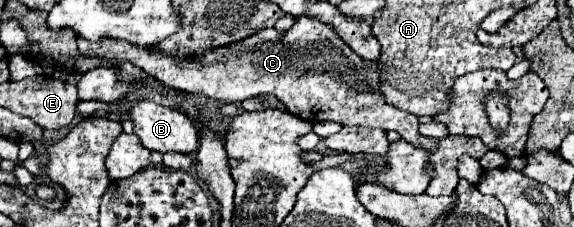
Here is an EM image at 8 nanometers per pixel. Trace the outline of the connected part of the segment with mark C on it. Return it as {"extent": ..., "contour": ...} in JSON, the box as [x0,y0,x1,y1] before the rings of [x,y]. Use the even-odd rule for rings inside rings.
{"extent":[78,16,490,196],"contour":[[[298,16],[294,26],[286,32],[278,32],[272,30],[274,34],[266,34],[266,30],[256,32],[250,38],[244,38],[240,42],[228,44],[228,46],[218,46],[218,48],[210,48],[206,50],[202,56],[172,56],[166,52],[156,52],[150,50],[150,46],[136,46],[132,42],[126,40],[114,40],[114,38],[102,38],[98,42],[88,42],[86,38],[78,38],[78,50],[80,54],[92,54],[92,56],[100,56],[100,58],[116,58],[116,60],[128,60],[134,66],[142,68],[144,72],[148,72],[150,76],[154,76],[158,82],[176,88],[176,90],[186,90],[192,94],[200,94],[200,96],[208,96],[214,100],[222,100],[222,102],[244,102],[248,98],[256,98],[256,96],[266,96],[272,94],[276,96],[280,102],[286,104],[290,114],[296,114],[308,122],[316,122],[316,120],[334,120],[334,122],[342,122],[344,126],[366,126],[366,128],[380,128],[380,130],[396,130],[406,142],[410,142],[416,148],[422,148],[428,152],[428,168],[432,168],[434,176],[426,188],[426,194],[430,196],[452,196],[458,184],[458,158],[462,154],[468,154],[472,158],[482,158],[490,148],[486,144],[482,144],[480,138],[468,138],[468,136],[446,136],[446,138],[428,138],[422,136],[418,132],[418,118],[410,112],[404,112],[392,104],[388,104],[384,100],[384,94],[380,92],[380,68],[378,62],[374,60],[364,60],[356,54],[352,54],[352,48],[348,48],[348,44],[344,44],[344,40],[340,40],[340,36],[336,34],[336,30],[330,24],[320,22],[318,18],[310,18],[310,16]]]}

